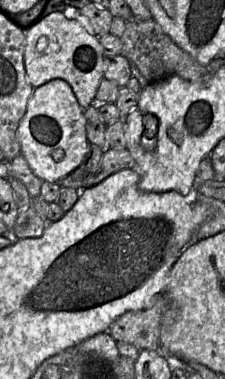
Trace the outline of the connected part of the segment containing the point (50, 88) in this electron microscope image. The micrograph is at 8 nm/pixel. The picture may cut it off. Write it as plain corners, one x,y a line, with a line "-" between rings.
57,78
34,88
18,126
17,137
21,154
33,173
43,181
58,183
82,163
90,145
84,109
66,81

